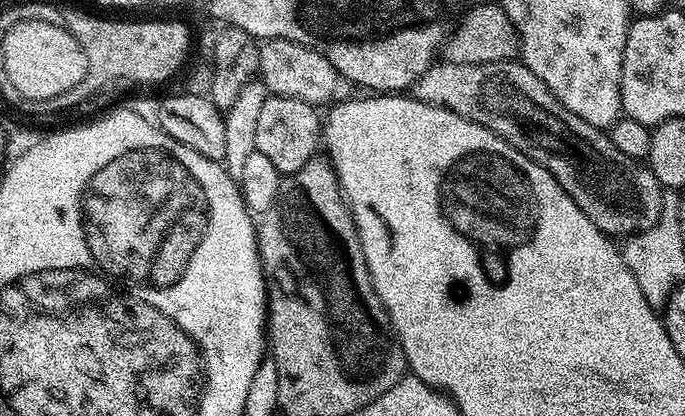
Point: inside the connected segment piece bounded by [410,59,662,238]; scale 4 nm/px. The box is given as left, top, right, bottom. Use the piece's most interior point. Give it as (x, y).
(621, 196)

